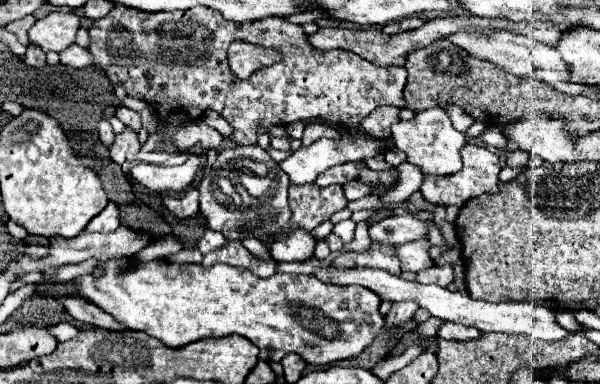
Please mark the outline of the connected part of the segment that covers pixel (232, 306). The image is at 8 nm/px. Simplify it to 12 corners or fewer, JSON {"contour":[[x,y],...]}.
{"contour":[[159,260],[77,278],[169,348],[245,336],[325,366],[381,332],[381,298],[315,276]]}

